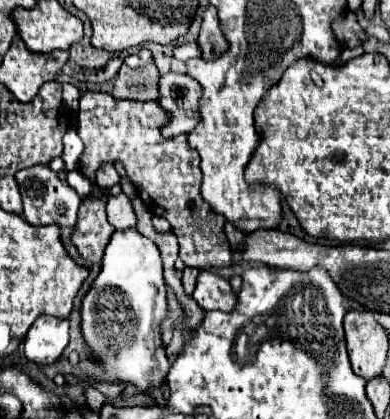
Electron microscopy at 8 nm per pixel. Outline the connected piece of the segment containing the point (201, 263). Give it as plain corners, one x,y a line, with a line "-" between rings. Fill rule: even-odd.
84,91
78,111
78,135
84,143
84,153
78,171
94,181
102,163
120,161
148,211
170,223
180,243
180,259
188,267
228,267
232,263
232,251
224,235
226,219
214,215
200,197
200,155
188,145
188,135
162,139
162,123
166,123
166,111
158,107
158,101
142,103
134,99
114,99
104,91

